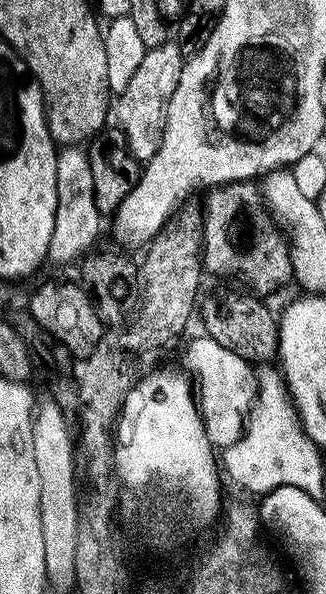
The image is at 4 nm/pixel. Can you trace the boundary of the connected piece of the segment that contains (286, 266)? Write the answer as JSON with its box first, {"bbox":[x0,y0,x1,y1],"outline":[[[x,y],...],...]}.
{"bbox":[202,182,294,294],"outline":[[[231,182],[215,187],[207,196],[202,214],[203,269],[214,276],[239,276],[258,294],[290,284],[294,280],[290,243],[271,216],[261,187],[254,182]]]}

